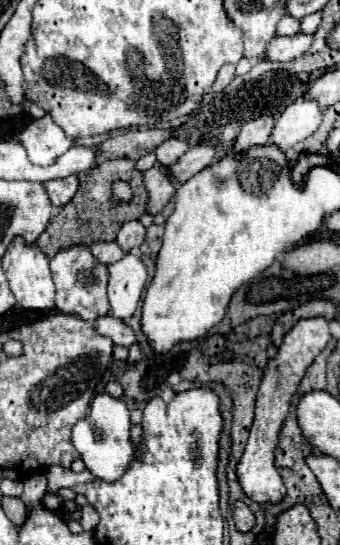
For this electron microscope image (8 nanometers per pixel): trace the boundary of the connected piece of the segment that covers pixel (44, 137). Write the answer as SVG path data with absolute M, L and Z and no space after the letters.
M44 117L32 121L20 135L18 141L24 145L28 159L34 165L52 165L66 149L72 147L72 139L52 121L52 117Z

